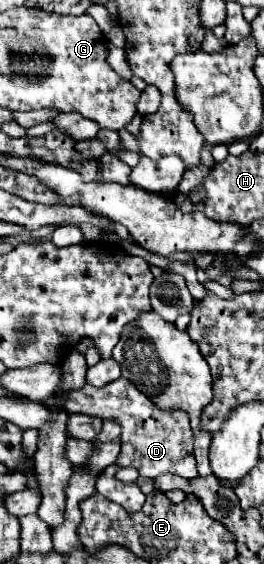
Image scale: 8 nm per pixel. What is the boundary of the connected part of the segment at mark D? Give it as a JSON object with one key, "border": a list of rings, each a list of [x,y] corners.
{"border":[[[118,378],[104,388],[94,388],[90,384],[62,392],[60,396],[50,396],[44,400],[46,406],[58,406],[68,416],[88,414],[98,418],[114,418],[122,426],[122,452],[116,458],[114,466],[136,468],[144,478],[156,478],[160,474],[178,474],[182,478],[196,478],[196,460],[194,460],[194,430],[190,428],[188,414],[184,410],[160,410],[146,394],[134,388],[126,378]]]}

